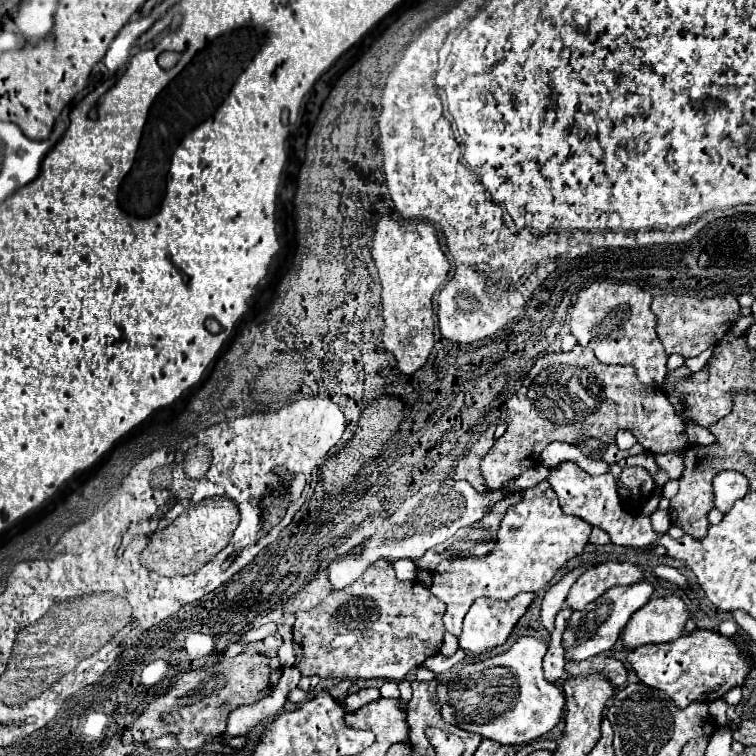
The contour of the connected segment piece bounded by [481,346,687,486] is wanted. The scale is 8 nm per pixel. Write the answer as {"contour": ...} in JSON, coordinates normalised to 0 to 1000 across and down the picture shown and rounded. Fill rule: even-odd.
{"contour":[[[726,458],[718,479],[708,479],[702,487],[702,495],[687,505],[687,516],[671,529],[671,571],[655,582],[652,593],[644,598],[644,603],[636,611],[636,624],[642,630],[644,643],[665,643],[676,632],[684,632],[689,624],[700,622],[702,616],[713,614],[713,601],[729,587],[729,585],[774,585],[779,579],[795,582],[798,587],[813,585],[813,574],[827,566],[837,571],[837,577],[845,582],[845,587],[861,598],[861,601],[880,601],[880,598],[898,598],[909,590],[906,577],[906,558],[888,542],[888,532],[882,532],[882,524],[869,511],[848,508],[840,497],[840,489],[835,484],[803,484],[792,479],[782,463],[761,458],[755,466],[742,466],[739,460]]]}

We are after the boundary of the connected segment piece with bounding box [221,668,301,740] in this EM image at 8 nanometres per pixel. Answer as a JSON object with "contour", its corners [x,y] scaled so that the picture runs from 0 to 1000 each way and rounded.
{"contour":[[[377,884],[374,894],[369,897],[369,905],[364,907],[364,913],[353,923],[348,923],[337,931],[329,931],[329,934],[316,934],[303,944],[300,966],[292,976],[303,979],[311,974],[327,971],[332,963],[337,963],[343,958],[358,955],[374,939],[380,921],[388,910],[393,910],[396,897],[398,897],[398,892],[393,884]]]}

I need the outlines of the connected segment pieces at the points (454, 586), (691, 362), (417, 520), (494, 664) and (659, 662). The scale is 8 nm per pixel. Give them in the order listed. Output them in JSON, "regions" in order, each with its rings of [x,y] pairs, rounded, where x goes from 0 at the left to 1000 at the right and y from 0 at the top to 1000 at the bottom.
{"regions":[[[[716,638],[713,643],[692,651],[689,664],[673,669],[663,688],[655,725],[644,735],[586,741],[573,757],[570,783],[591,802],[586,815],[589,833],[607,841],[612,815],[636,788],[673,794],[687,783],[710,783],[737,759],[739,751],[745,751],[750,741],[771,730],[779,709],[782,693],[771,690],[771,685],[745,680],[726,638]]],[[[942,458],[922,472],[906,475],[906,484],[910,485],[915,492],[921,492],[933,484],[940,470]]],[[[586,635],[586,638],[570,638],[570,640],[560,643],[552,653],[546,653],[536,661],[525,690],[501,690],[501,696],[496,696],[496,704],[485,704],[485,706],[480,706],[480,712],[475,712],[475,720],[485,714],[480,738],[451,738],[438,746],[435,770],[440,772],[440,780],[456,778],[459,772],[470,770],[480,759],[480,754],[501,738],[512,738],[512,735],[541,738],[541,741],[557,738],[567,725],[586,720],[591,712],[597,712],[607,698],[623,696],[626,690],[636,688],[639,680],[644,677],[644,672],[649,667],[660,664],[663,659],[665,659],[663,648],[636,656],[626,648],[626,643],[620,638],[612,638],[612,635],[607,635],[607,638]]],[[[692,841],[687,844],[671,862],[663,862],[657,868],[649,868],[636,876],[607,876],[599,884],[594,884],[586,892],[578,892],[581,913],[578,913],[578,929],[583,931],[583,944],[589,955],[597,955],[612,966],[631,968],[647,979],[655,979],[660,984],[687,987],[697,984],[718,971],[724,971],[731,960],[739,958],[739,952],[747,947],[747,918],[742,910],[721,899],[718,894],[718,870],[725,853],[710,844]]],[[[930,831],[906,836],[893,849],[845,854],[832,862],[829,873],[851,905],[880,915],[898,937],[906,937],[919,926],[943,929],[956,923],[967,910],[983,907],[993,884],[991,876],[983,873],[978,857],[962,841]]]]}

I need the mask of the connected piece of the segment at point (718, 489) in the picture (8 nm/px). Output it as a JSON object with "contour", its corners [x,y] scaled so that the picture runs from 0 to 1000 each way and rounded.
{"contour":[[[956,622],[943,632],[943,669],[954,677],[964,677],[970,664],[983,659],[991,648],[991,638],[983,627]]]}

